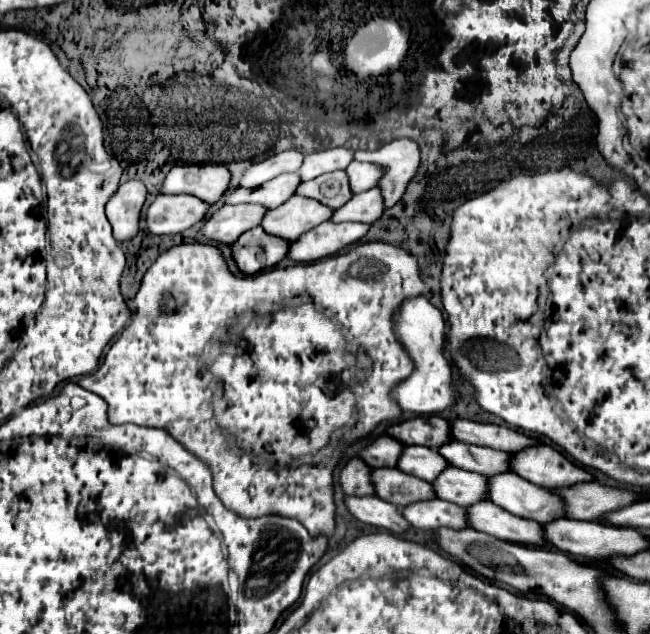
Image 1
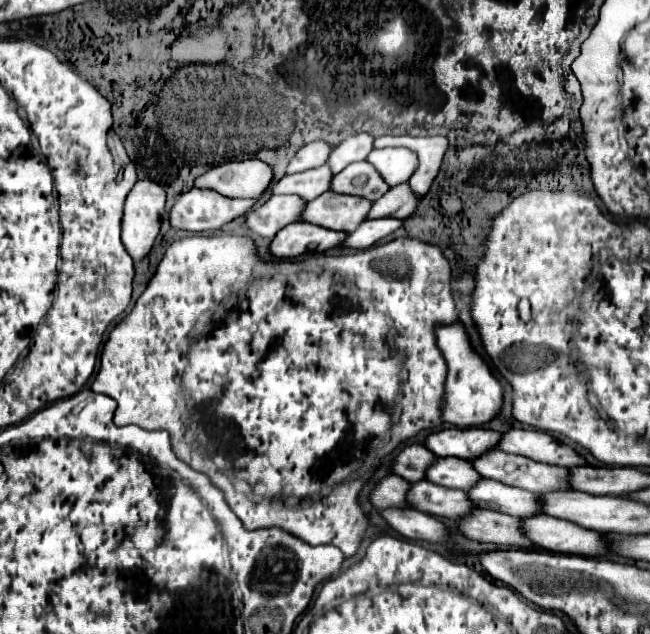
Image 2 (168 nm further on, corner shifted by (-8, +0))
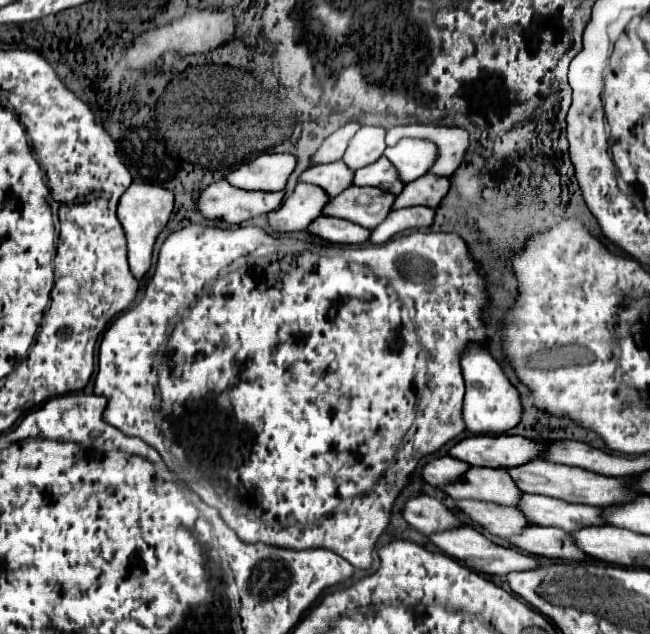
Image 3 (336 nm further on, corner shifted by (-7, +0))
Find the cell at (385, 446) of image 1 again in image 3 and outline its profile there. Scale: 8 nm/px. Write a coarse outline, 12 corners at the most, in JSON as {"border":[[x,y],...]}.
{"border":[[451,456],[423,466],[421,478],[431,486],[459,480],[471,466]]}

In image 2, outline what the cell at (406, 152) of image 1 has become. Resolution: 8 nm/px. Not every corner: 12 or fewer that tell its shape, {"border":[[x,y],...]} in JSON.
{"border":[[380,136],[374,148],[406,146],[418,154],[410,178],[426,194],[448,150],[444,136]]}

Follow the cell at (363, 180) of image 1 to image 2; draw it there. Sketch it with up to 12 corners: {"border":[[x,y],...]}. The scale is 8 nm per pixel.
{"border":[[408,148],[372,150],[368,162],[390,186],[408,182],[418,158]]}

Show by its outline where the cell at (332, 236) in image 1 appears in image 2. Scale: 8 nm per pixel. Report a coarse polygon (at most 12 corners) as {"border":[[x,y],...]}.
{"border":[[398,218],[366,220],[344,246],[364,250],[402,226]]}

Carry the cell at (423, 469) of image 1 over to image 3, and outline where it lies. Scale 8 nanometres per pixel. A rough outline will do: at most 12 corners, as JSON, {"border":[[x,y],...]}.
{"border":[[471,468],[441,490],[453,500],[513,506],[519,488],[505,470]]}

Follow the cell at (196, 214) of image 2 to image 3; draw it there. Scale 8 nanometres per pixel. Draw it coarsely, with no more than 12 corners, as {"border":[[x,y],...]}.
{"border":[[209,184],[195,200],[207,220],[241,224],[281,204],[285,192]]}

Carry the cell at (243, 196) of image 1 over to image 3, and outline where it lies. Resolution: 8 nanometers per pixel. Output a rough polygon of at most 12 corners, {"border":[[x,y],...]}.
{"border":[[343,162],[313,166],[299,182],[315,184],[329,196],[351,184]]}

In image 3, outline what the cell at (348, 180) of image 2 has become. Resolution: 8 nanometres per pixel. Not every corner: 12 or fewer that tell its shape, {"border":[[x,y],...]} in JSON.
{"border":[[383,156],[353,176],[355,186],[399,194],[395,168]]}

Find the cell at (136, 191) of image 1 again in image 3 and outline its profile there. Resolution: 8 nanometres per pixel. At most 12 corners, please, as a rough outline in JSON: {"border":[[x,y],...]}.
{"border":[[133,182],[117,218],[137,280],[151,266],[157,234],[169,222],[173,194]]}

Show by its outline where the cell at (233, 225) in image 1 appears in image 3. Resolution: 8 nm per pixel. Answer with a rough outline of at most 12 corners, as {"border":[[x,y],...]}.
{"border":[[297,184],[269,212],[275,232],[305,230],[319,216],[327,194]]}

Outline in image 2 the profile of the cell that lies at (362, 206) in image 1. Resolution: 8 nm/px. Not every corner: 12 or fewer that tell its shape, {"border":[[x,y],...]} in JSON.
{"border":[[400,184],[378,198],[368,218],[410,218],[424,196]]}

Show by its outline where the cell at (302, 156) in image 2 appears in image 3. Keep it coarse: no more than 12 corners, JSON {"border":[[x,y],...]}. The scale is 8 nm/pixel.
{"border":[[349,122],[317,148],[309,166],[341,160],[351,136],[361,128]]}

